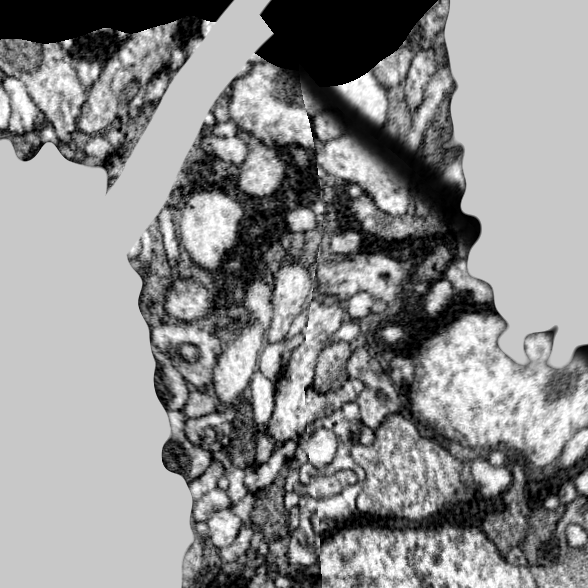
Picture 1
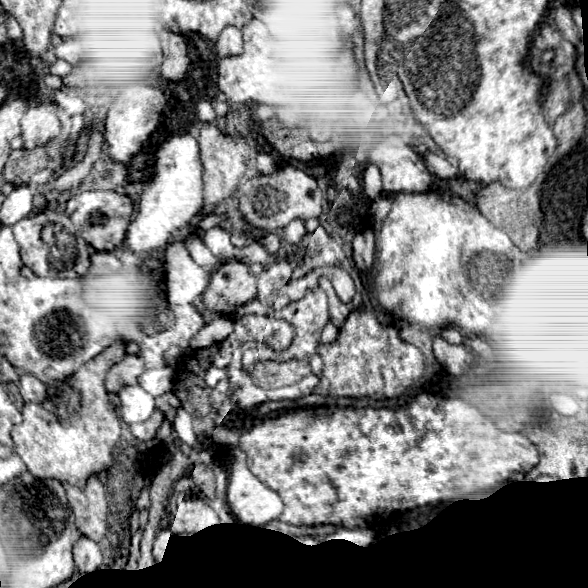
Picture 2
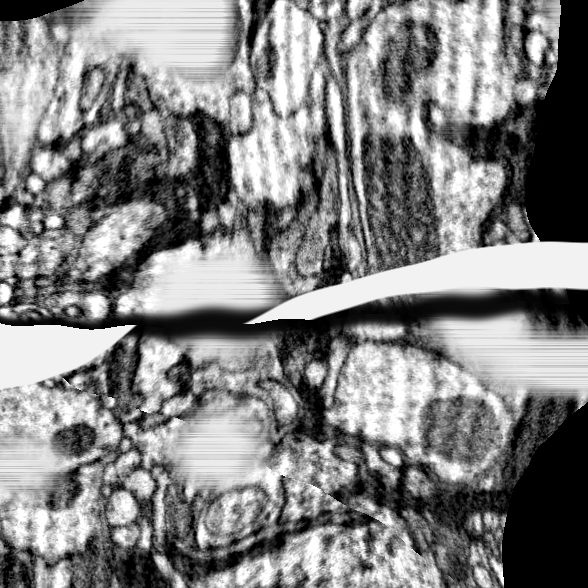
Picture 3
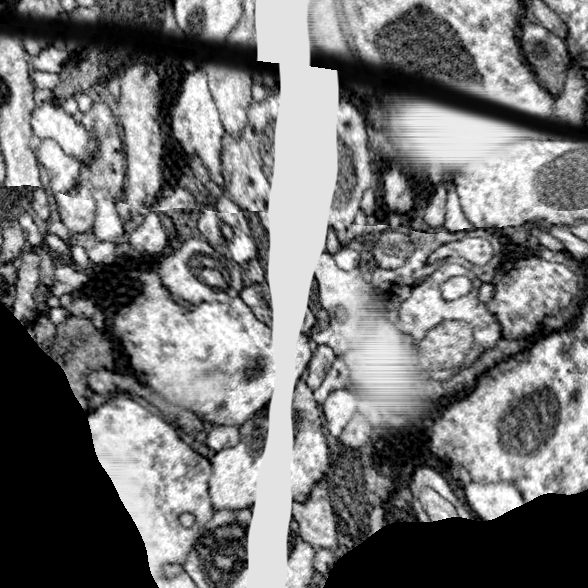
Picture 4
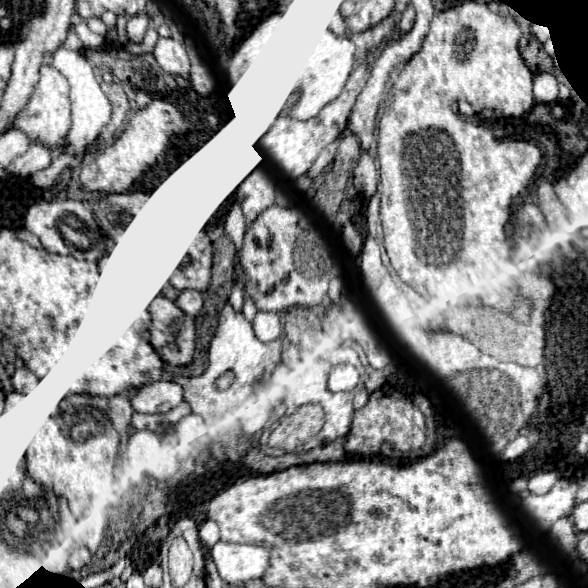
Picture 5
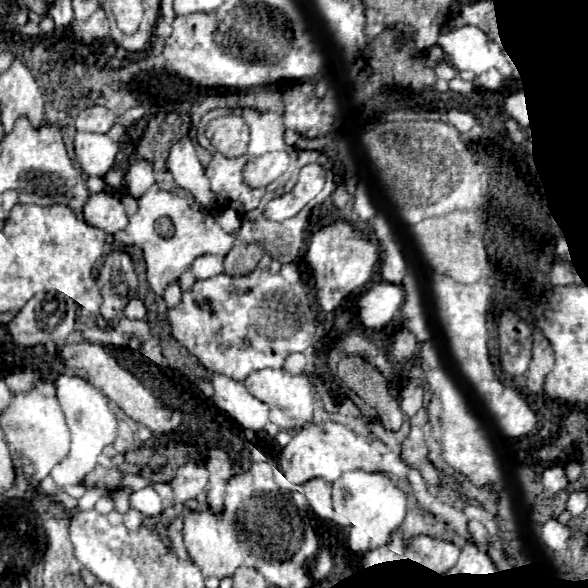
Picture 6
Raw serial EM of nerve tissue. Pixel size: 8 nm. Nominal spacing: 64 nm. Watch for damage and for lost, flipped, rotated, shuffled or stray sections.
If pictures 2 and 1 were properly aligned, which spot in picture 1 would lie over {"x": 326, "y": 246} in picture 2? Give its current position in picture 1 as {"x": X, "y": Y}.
{"x": 363, "y": 360}

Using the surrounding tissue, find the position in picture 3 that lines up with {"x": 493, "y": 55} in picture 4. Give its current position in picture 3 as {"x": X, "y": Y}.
{"x": 456, "y": 237}

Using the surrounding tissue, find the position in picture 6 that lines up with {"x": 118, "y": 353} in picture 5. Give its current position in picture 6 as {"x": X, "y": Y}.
{"x": 74, "y": 247}

